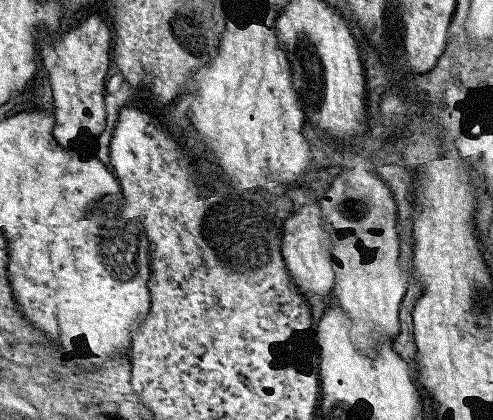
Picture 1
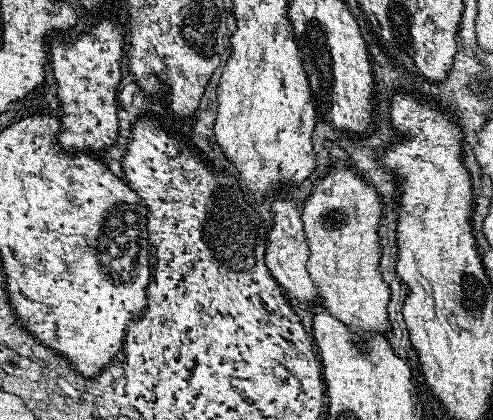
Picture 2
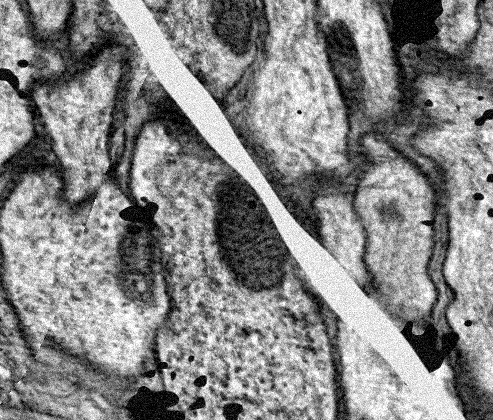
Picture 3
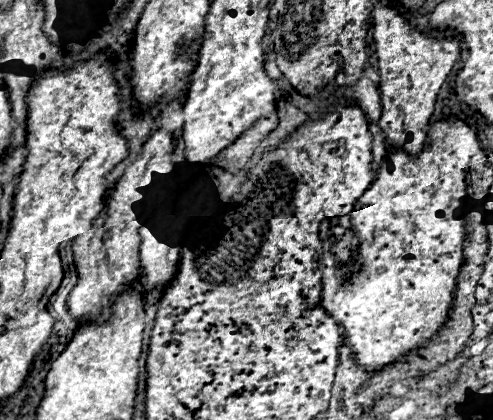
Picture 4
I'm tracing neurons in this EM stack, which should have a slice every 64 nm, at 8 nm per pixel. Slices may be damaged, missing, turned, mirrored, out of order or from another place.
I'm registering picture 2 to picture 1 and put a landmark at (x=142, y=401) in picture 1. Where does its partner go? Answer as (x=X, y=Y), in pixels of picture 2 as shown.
(x=137, y=416)

